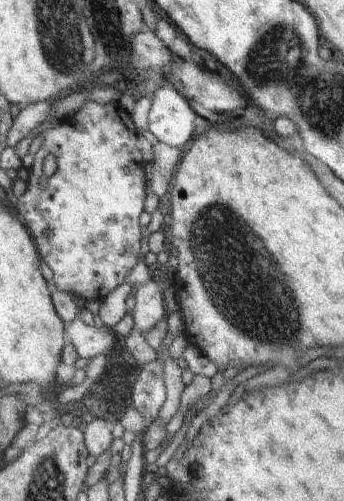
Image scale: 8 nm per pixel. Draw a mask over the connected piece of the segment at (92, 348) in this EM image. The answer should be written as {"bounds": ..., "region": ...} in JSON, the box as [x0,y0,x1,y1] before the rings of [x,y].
{"bounds":[66,316,117,360],"region":[[[80,316],[66,327],[66,336],[79,354],[79,358],[91,360],[93,356],[116,350],[117,334],[112,327],[90,326],[85,324]]]}

